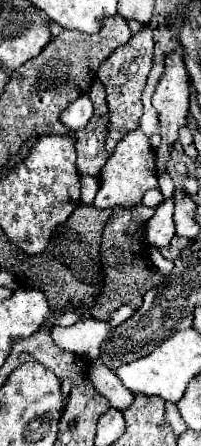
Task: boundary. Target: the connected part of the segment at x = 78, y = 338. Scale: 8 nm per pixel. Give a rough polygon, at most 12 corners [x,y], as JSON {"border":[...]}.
{"border":[[83,318],[55,326],[61,350],[93,360],[109,330],[103,320]]}

